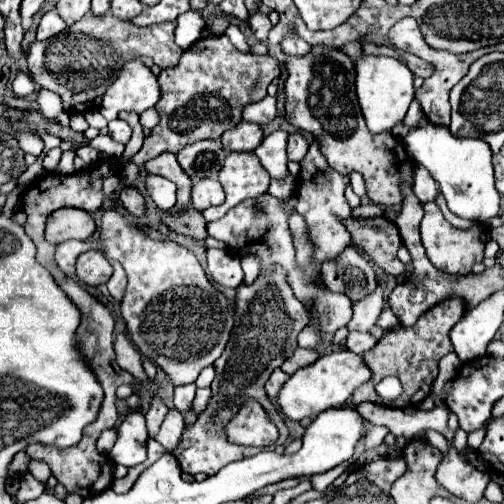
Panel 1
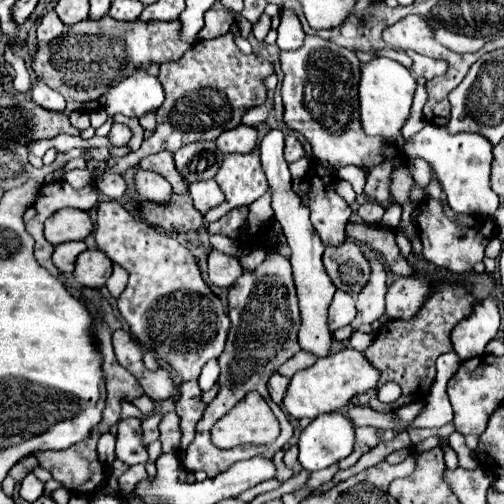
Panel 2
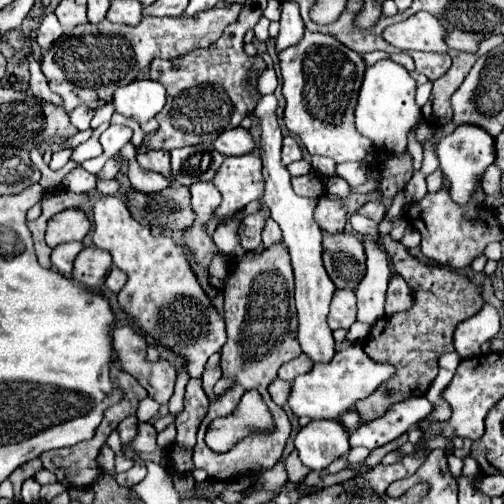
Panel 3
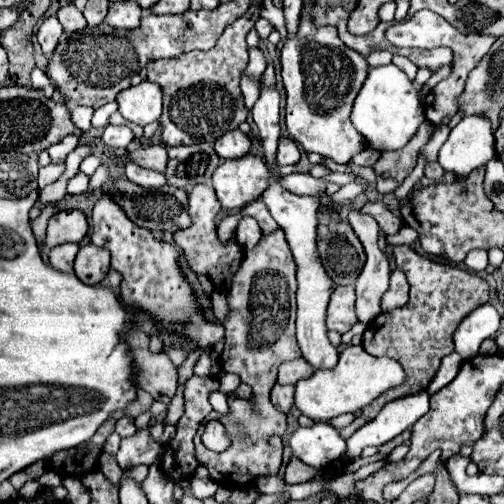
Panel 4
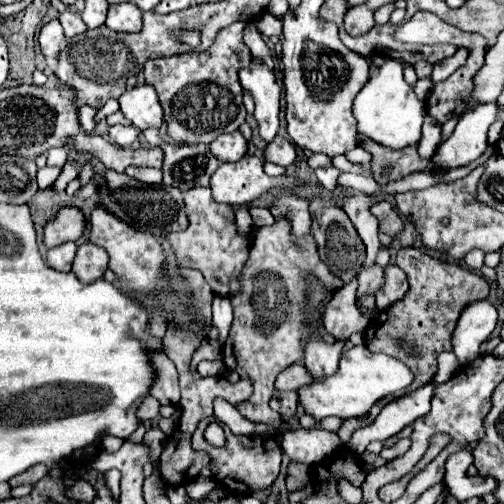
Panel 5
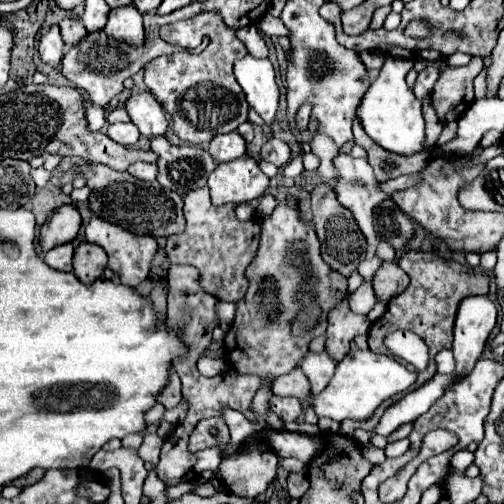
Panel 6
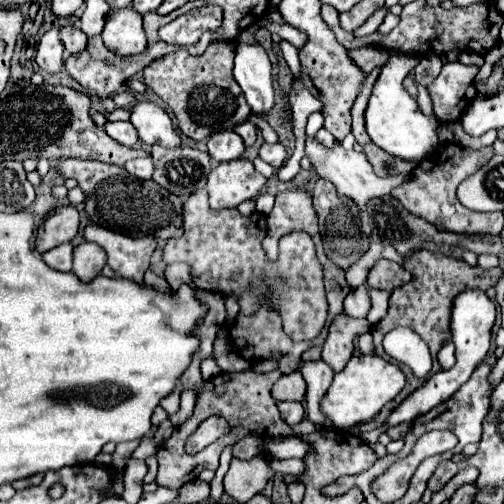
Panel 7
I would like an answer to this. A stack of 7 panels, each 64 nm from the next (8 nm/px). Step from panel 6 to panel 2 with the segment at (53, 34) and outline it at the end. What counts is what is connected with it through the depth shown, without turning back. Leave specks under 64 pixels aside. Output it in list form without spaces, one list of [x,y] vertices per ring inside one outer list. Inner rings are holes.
[[[48,12],[42,16],[40,20],[40,26],[38,26],[38,44],[46,44],[50,42],[52,38],[60,36],[64,32],[64,24],[62,20],[56,16],[56,12]]]

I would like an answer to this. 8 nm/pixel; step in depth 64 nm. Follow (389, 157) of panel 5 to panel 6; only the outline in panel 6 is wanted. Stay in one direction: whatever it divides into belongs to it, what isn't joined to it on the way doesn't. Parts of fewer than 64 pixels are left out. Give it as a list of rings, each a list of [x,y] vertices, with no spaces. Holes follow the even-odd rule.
[[[358,120],[354,124],[354,140],[368,152],[368,162],[374,168],[378,182],[386,182],[408,172],[422,172],[428,164],[428,154],[424,152],[416,152],[416,156],[396,156],[394,152],[384,152],[384,148],[376,148],[376,144],[372,144],[368,136],[364,136]]]

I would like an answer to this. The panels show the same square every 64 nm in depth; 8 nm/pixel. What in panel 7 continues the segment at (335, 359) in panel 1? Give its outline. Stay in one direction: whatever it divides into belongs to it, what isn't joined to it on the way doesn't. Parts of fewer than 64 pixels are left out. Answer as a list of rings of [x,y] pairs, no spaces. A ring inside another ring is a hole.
[[[354,354],[340,374],[336,372],[332,386],[320,400],[320,410],[328,416],[338,428],[350,428],[360,422],[372,420],[380,408],[390,402],[406,386],[406,374],[392,362],[376,354]]]

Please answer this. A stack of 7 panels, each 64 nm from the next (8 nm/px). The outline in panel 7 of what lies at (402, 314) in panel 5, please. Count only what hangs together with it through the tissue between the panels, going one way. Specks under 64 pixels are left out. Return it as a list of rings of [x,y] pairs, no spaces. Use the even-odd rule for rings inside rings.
[[[416,250],[410,256],[404,258],[404,270],[408,270],[412,274],[412,280],[408,282],[408,286],[402,286],[400,290],[396,290],[390,296],[390,308],[388,314],[370,328],[372,336],[374,336],[374,350],[378,356],[390,360],[390,356],[384,352],[382,348],[382,338],[384,334],[388,334],[390,330],[398,328],[398,326],[408,326],[412,328],[416,334],[422,336],[422,340],[426,344],[430,344],[430,354],[432,354],[432,370],[428,374],[428,378],[436,372],[440,372],[440,364],[436,362],[436,354],[438,350],[452,342],[452,334],[450,334],[450,316],[452,316],[452,302],[454,298],[468,290],[468,288],[480,288],[482,292],[486,292],[490,286],[496,284],[496,280],[500,278],[500,268],[490,268],[490,270],[482,270],[480,266],[470,266],[462,260],[454,260],[448,258],[444,254],[432,254],[428,250]]]

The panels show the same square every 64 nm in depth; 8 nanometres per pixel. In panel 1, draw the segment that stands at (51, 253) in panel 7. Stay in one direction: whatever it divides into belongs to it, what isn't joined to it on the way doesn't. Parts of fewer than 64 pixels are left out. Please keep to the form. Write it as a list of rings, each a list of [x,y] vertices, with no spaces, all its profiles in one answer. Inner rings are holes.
[[[98,239],[97,241],[84,241],[80,240],[68,240],[68,242],[62,242],[56,246],[56,264],[60,266],[60,270],[74,278],[74,264],[76,264],[76,258],[86,252],[86,250],[99,250],[104,251],[102,242]]]

